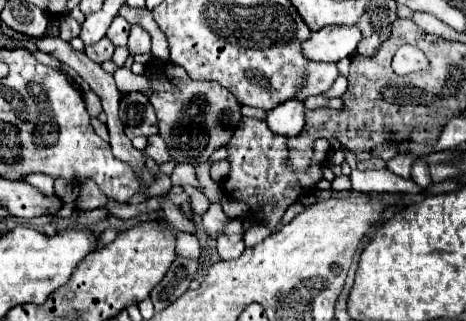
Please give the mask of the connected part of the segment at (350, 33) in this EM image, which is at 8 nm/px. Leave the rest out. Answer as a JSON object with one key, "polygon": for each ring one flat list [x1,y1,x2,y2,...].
{"polygon":[[356,25,322,27,320,31,310,33,310,39,302,43,302,53,310,61,336,63,356,53,358,39,360,39,360,29]]}

